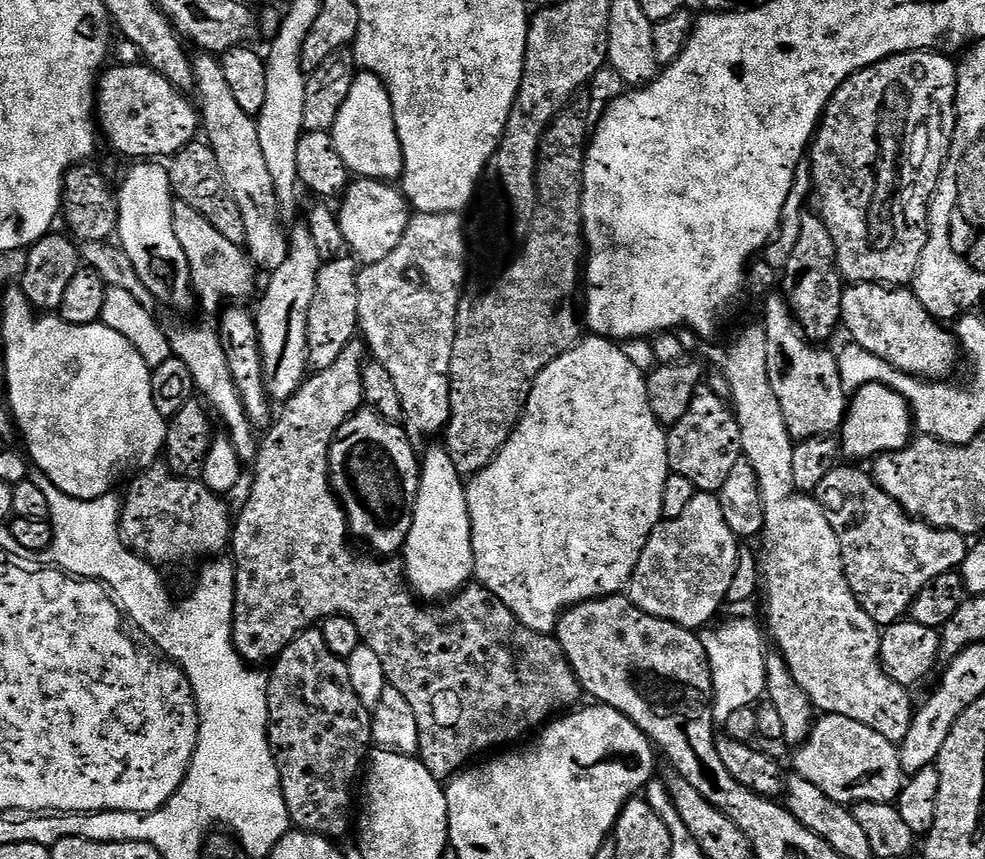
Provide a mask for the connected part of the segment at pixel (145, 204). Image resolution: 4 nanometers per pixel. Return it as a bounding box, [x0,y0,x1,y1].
[118,162,193,304]

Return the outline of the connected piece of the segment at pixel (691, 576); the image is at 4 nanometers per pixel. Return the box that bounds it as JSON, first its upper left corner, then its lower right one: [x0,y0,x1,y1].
[626,492,742,629]

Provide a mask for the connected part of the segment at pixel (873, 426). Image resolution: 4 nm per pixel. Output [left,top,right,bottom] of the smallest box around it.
[838,384,914,461]

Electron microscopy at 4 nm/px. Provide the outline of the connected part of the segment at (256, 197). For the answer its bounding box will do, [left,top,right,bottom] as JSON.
[192,55,288,269]

